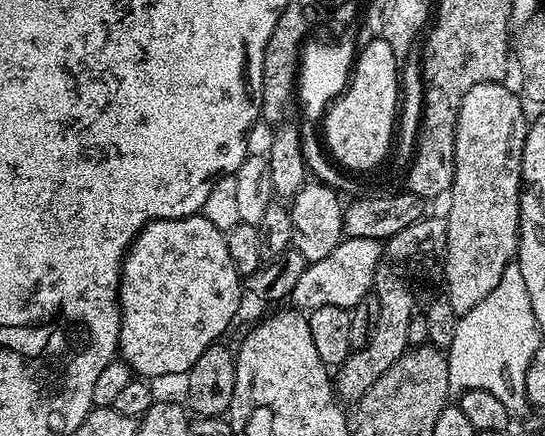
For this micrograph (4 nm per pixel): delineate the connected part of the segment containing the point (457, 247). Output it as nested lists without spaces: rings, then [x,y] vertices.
[[[482,82],[478,86],[470,86],[470,90],[466,90],[466,94],[460,103],[458,110],[458,122],[456,123],[456,137],[454,138],[454,178],[452,179],[452,187],[447,193],[448,213],[446,213],[446,250],[448,253],[444,255],[444,279],[442,281],[443,291],[446,293],[446,299],[450,302],[450,306],[454,306],[454,310],[458,314],[463,314],[474,310],[474,306],[478,306],[478,302],[482,302],[482,298],[486,298],[486,294],[490,294],[490,290],[494,290],[494,286],[498,286],[498,282],[502,282],[502,274],[506,270],[508,264],[513,263],[518,256],[518,245],[520,242],[520,198],[522,195],[522,162],[524,161],[524,143],[528,137],[529,125],[524,124],[524,106],[525,101],[521,99],[515,92],[511,92],[504,82]]]

